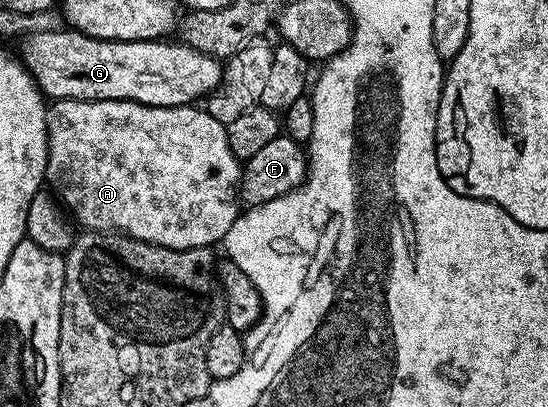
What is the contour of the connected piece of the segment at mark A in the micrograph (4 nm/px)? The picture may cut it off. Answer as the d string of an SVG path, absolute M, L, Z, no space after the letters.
M55 100L49 105L46 114L48 130L48 158L46 159L45 183L49 185L55 197L64 205L66 212L86 230L95 232L123 232L137 240L149 244L159 244L172 250L188 250L189 248L210 248L214 243L225 241L228 226L236 222L240 215L240 181L243 165L232 154L228 146L226 125L216 122L212 114L201 107L187 106L178 108L161 108L154 105L142 105L136 101L78 101Z

